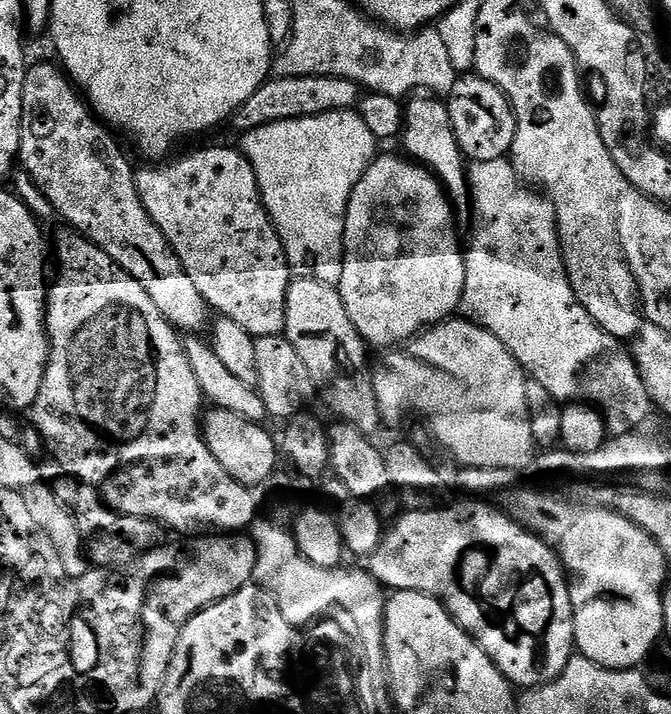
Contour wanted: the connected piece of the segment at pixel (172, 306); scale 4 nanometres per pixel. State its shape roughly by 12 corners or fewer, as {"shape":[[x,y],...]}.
{"shape":[[59,63],[22,86],[19,167],[184,334],[208,303]]}

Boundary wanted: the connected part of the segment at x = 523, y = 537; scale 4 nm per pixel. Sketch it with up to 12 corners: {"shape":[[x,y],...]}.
{"shape":[[488,504],[408,512],[366,570],[421,592],[509,684],[574,655],[555,550]]}

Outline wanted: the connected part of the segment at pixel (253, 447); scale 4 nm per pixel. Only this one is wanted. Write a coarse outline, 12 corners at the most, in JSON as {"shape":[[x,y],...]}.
{"shape":[[230,410],[202,416],[226,474],[257,486],[276,471],[278,440]]}

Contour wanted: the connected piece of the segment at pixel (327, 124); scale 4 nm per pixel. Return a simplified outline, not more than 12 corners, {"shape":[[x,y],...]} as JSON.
{"shape":[[359,111],[245,132],[297,277],[339,285],[346,206],[376,159]]}

